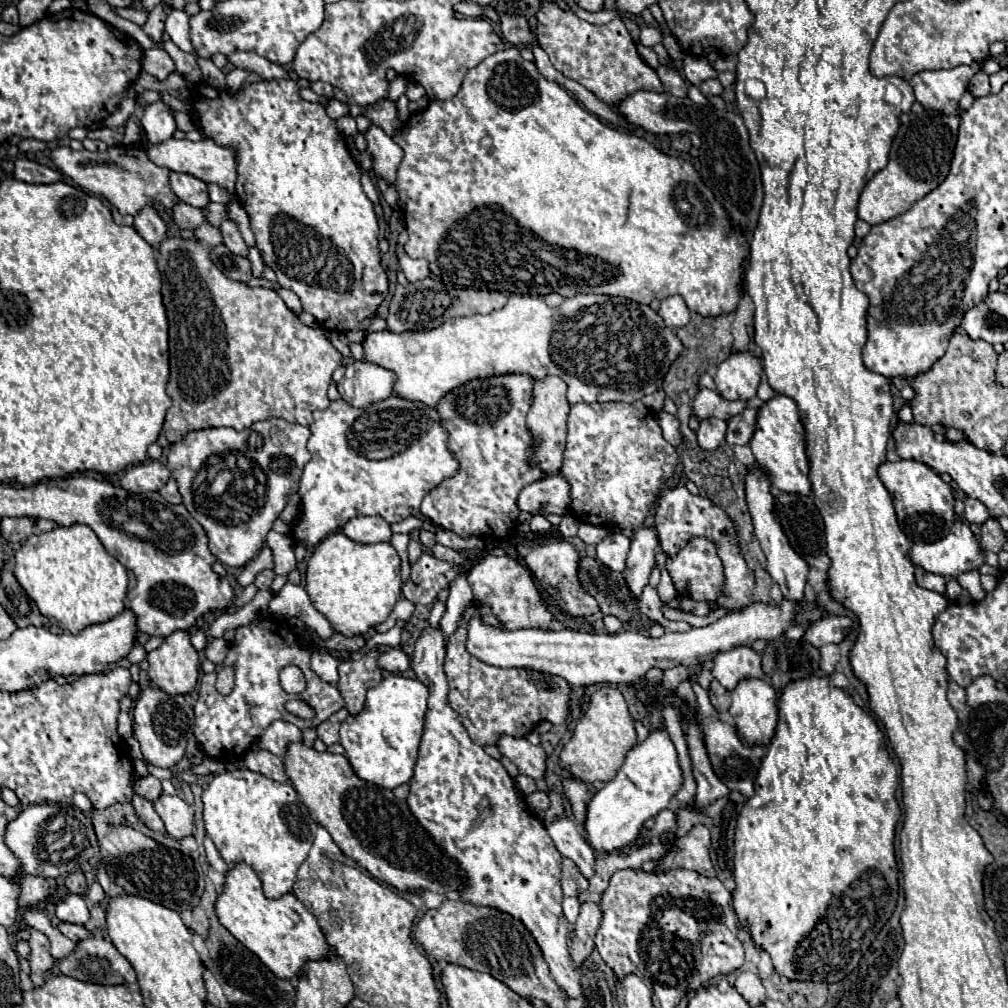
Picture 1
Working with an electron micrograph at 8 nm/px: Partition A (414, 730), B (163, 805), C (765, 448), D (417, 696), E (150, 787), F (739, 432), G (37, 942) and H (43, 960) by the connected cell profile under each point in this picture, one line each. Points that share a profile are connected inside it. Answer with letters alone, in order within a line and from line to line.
A D
B
C
E
F
G H

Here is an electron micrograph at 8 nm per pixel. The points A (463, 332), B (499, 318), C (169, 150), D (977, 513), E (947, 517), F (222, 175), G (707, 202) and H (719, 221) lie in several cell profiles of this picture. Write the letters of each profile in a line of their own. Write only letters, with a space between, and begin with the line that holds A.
A B
C F
D
E
G H

